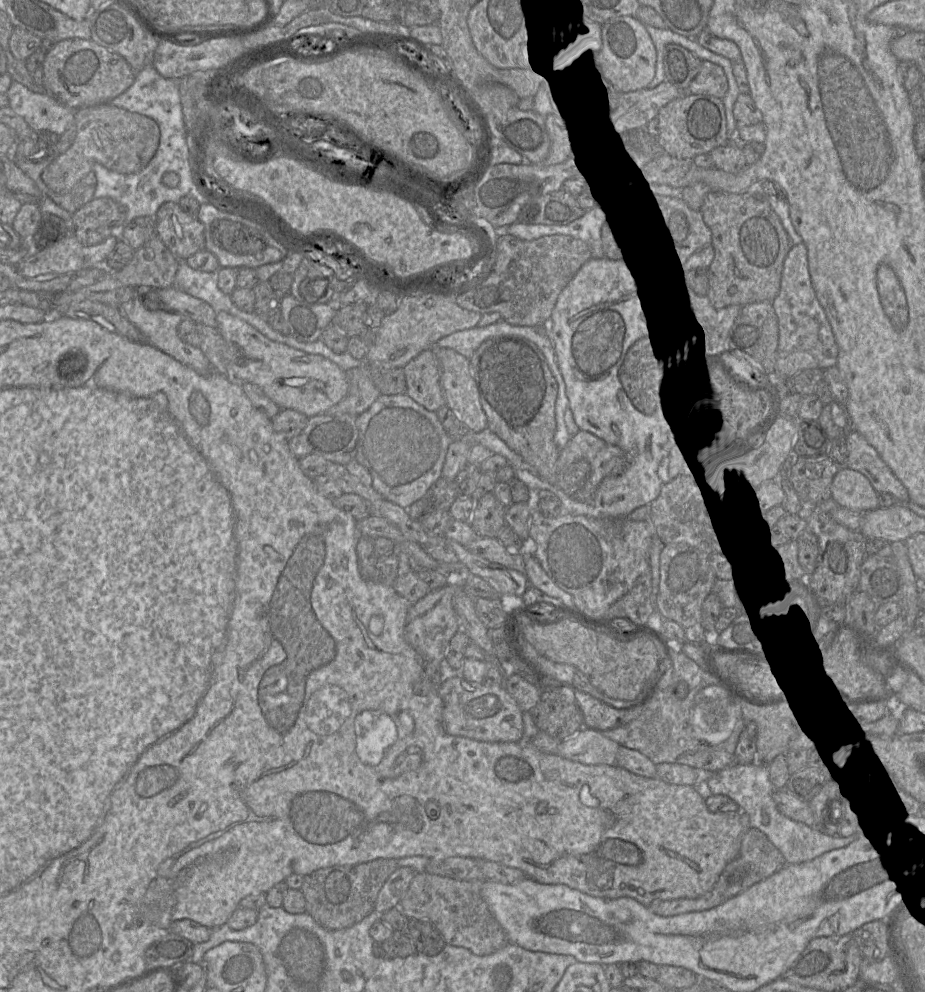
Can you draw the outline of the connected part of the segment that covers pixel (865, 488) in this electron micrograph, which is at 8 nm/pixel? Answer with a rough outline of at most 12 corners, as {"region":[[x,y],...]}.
{"region":[[840,467],[831,499],[865,513],[879,508],[878,493],[861,473]]}

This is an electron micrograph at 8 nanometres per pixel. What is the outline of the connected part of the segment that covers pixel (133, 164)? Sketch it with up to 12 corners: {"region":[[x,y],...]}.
{"region":[[110,103],[75,110],[44,161],[18,160],[74,214],[94,198],[93,165],[138,173],[155,156],[149,116]]}

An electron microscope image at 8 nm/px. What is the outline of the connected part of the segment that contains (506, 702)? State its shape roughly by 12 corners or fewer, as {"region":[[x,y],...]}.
{"region":[[459,674],[439,685],[453,736],[519,742],[523,711],[503,686]]}

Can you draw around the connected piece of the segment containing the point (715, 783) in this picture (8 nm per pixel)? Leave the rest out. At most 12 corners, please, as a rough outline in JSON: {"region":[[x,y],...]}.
{"region":[[757,759],[715,773],[714,795],[798,864],[851,844],[781,814]]}

